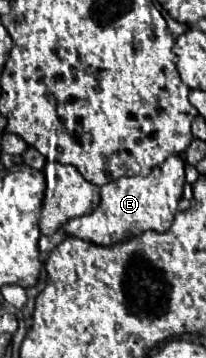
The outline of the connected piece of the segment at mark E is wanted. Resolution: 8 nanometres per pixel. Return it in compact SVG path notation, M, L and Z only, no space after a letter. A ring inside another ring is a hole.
M167 157L163 165L155 167L147 177L121 177L101 187L101 203L99 207L83 217L71 219L63 229L67 235L91 241L95 245L113 245L123 241L127 235L139 235L147 229L167 231L177 213L179 199L183 195L185 183L185 163L181 157Z

